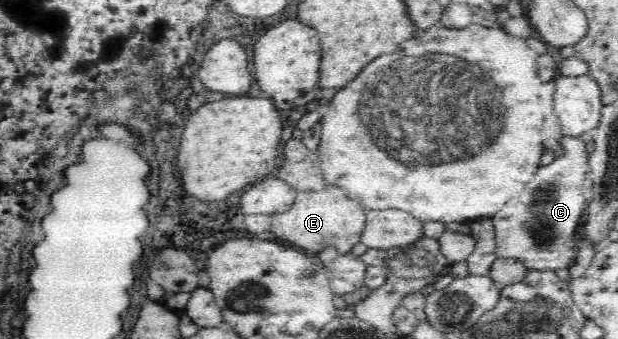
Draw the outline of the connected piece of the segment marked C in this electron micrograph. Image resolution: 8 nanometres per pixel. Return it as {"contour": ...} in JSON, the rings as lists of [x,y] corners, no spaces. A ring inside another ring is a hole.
{"contour":[[[562,136],[559,144],[563,145],[564,154],[555,158],[551,164],[540,166],[533,180],[525,184],[499,212],[491,217],[496,234],[495,253],[497,253],[497,257],[519,260],[529,271],[561,272],[562,269],[569,270],[573,266],[579,251],[577,245],[580,244],[577,239],[575,240],[575,232],[582,225],[582,218],[587,206],[587,201],[580,193],[583,181],[589,177],[590,154],[587,154],[585,150],[586,143],[587,141],[582,137]]]}

